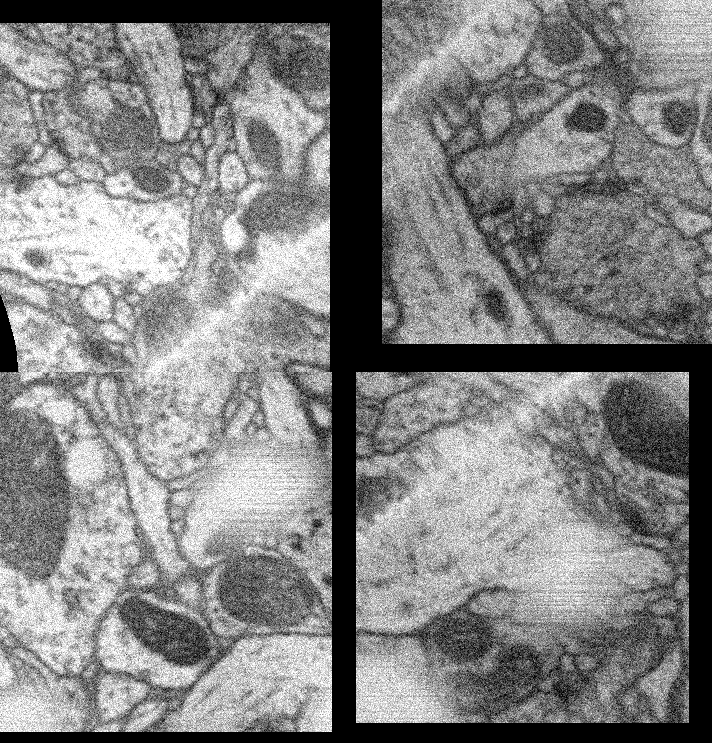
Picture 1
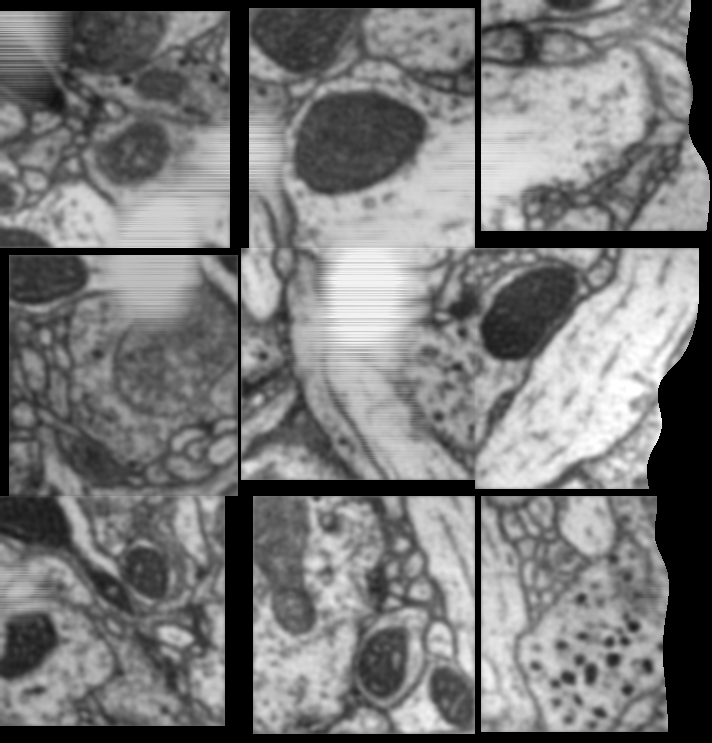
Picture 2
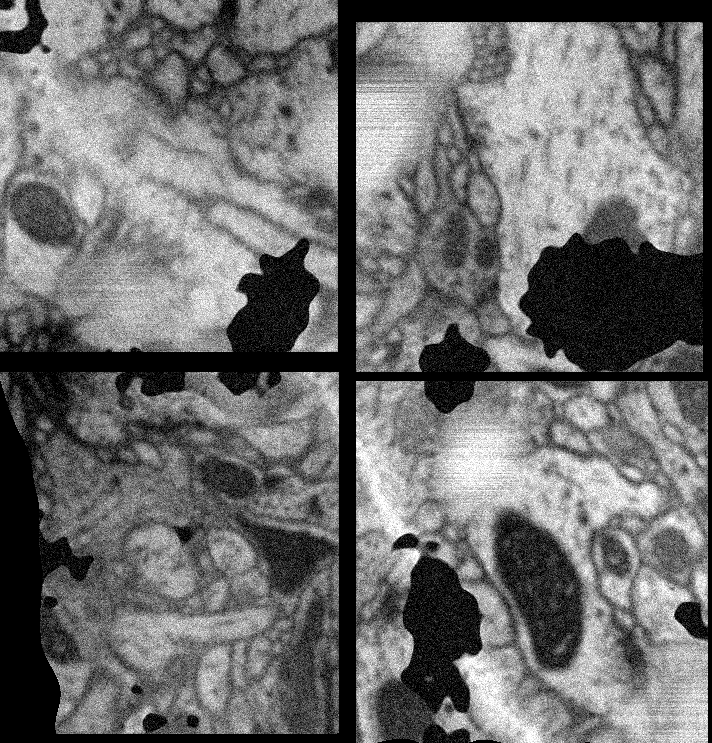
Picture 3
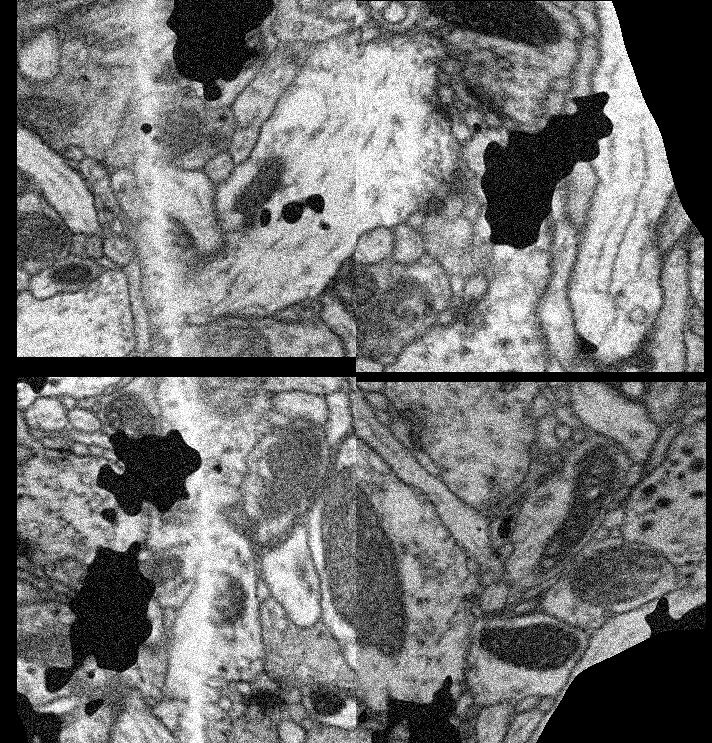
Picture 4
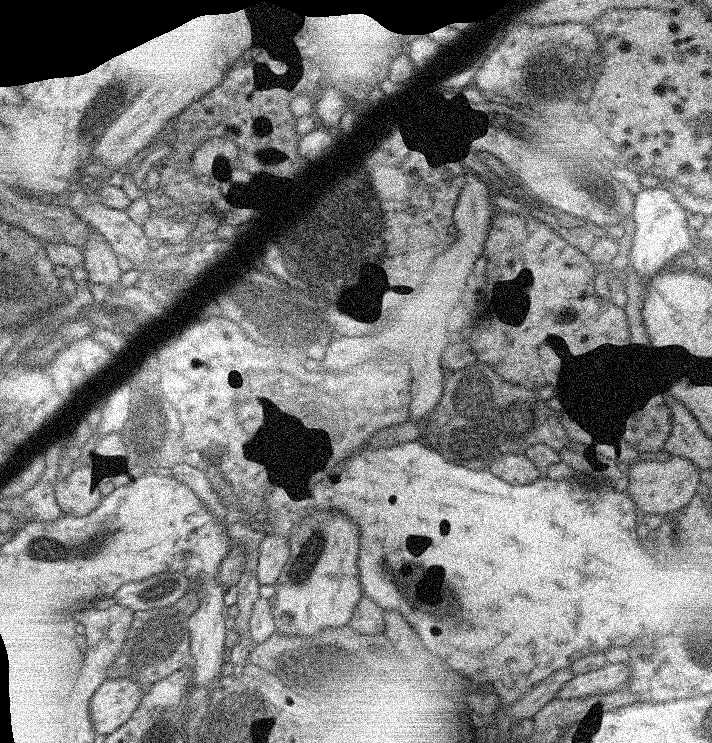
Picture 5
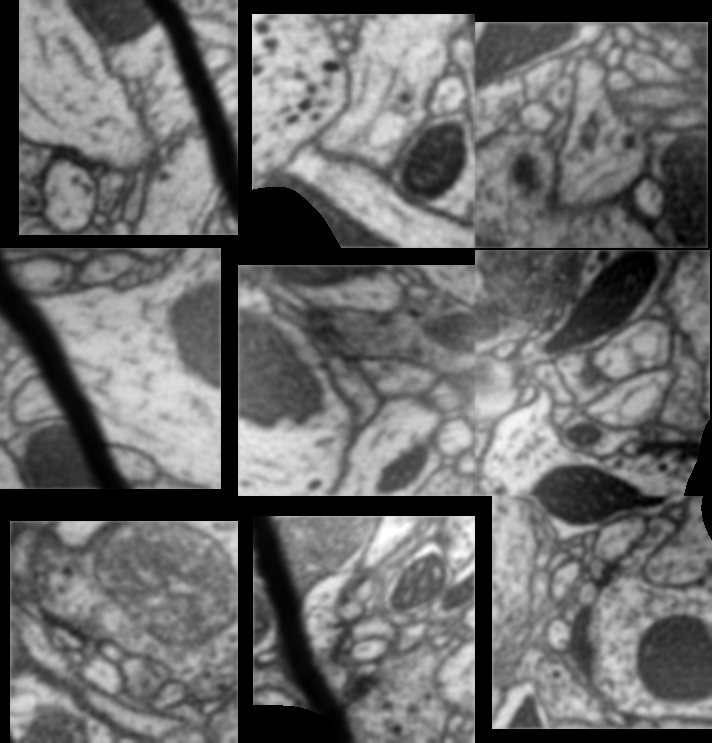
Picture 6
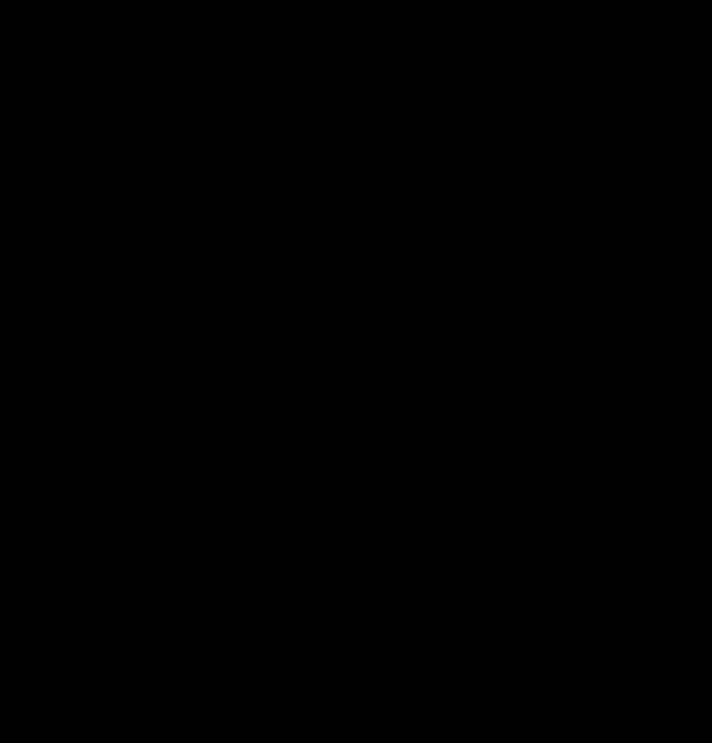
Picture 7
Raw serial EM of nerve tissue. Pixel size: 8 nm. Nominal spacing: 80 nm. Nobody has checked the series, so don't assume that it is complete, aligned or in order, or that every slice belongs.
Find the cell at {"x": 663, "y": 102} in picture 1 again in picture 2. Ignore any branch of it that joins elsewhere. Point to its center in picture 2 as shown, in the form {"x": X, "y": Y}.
{"x": 184, "y": 517}

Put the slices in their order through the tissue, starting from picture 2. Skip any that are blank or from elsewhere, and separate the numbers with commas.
2, 6, 3, 5, 4, 1

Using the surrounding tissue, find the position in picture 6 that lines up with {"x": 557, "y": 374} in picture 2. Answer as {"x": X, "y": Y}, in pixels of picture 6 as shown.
{"x": 75, "y": 63}

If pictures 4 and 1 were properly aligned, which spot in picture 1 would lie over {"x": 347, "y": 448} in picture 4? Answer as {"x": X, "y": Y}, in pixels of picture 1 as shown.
{"x": 24, "y": 397}

